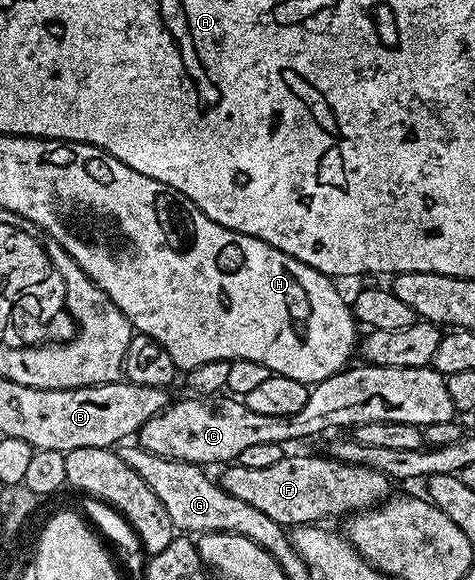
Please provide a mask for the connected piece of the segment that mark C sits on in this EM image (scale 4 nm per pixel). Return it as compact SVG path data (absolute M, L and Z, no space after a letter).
M365 363L351 364L333 373L328 379L317 381L308 395L308 403L296 411L296 415L256 415L256 411L248 408L245 400L233 395L215 395L200 397L186 395L183 401L175 400L144 423L136 434L137 444L144 451L152 455L160 455L164 459L187 461L193 465L211 467L210 465L225 466L227 463L237 462L240 451L247 447L256 447L256 443L276 443L282 445L286 441L302 441L305 437L314 437L317 433L326 433L329 429L342 429L338 431L353 430L355 425L364 423L408 423L425 427L432 423L448 423L455 420L456 410L452 399L448 396L446 379L436 372L430 365L424 367L380 367Z

